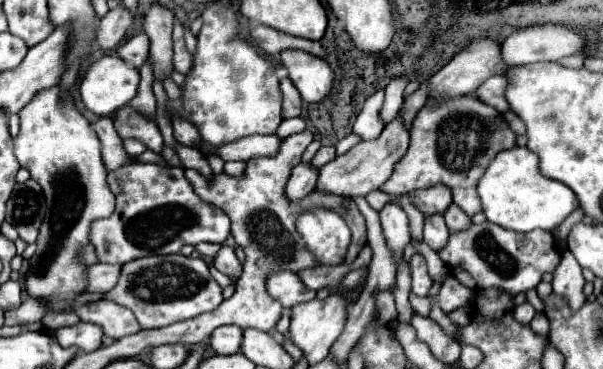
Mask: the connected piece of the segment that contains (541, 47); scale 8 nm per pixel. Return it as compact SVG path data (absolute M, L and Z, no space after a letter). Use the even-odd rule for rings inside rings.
M528 26L510 34L502 44L502 60L506 66L522 66L532 62L556 62L562 56L576 54L584 48L584 38L568 26Z

